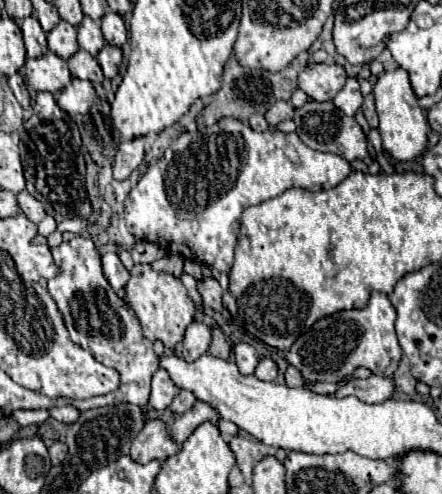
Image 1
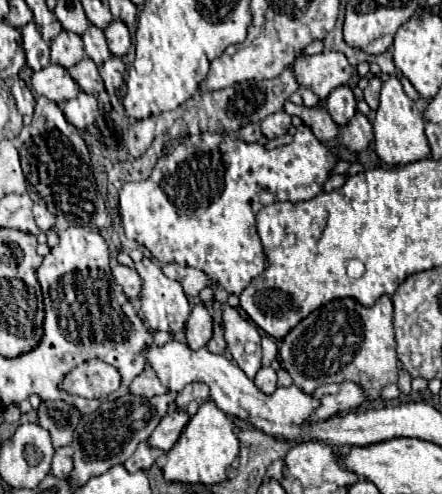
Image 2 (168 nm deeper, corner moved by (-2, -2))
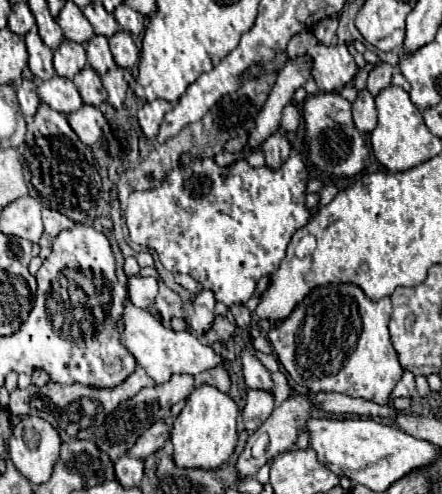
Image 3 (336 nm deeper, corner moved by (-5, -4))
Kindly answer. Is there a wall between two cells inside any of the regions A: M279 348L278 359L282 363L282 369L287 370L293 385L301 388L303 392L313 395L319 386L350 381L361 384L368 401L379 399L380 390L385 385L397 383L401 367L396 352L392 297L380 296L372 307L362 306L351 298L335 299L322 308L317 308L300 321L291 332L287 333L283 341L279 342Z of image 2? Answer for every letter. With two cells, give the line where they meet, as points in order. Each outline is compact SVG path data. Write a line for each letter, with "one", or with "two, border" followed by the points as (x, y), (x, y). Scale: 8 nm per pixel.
A: one

